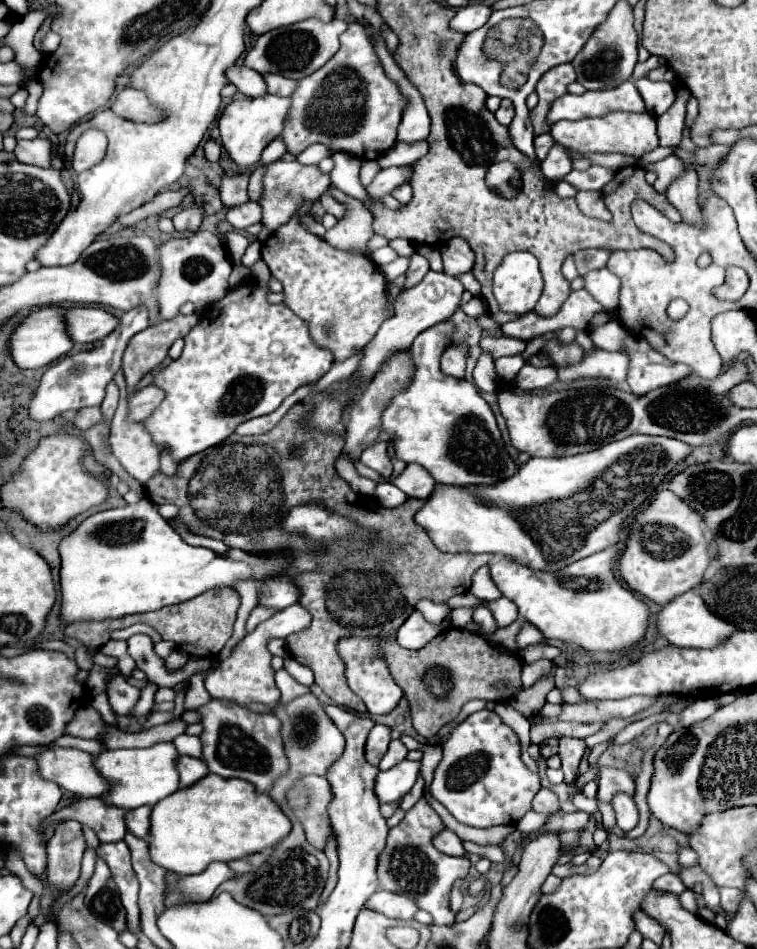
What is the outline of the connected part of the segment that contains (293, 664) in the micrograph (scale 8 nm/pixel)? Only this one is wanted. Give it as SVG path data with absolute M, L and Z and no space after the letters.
M287 657L287 659L285 659L285 669L287 669L299 683L303 683L303 685L307 685L307 687L313 683L313 673L311 673L311 669L305 667L305 665L301 665L301 663L297 663L293 657Z

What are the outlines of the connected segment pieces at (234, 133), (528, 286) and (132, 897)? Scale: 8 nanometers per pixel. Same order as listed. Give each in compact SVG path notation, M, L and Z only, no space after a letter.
M267 95L267 97L257 97L257 99L241 99L233 101L225 107L223 115L219 117L219 131L222 146L229 157L239 165L239 167L251 167L259 161L263 149L281 135L285 115L289 113L291 99L289 97L277 97L277 95Z
M509 253L493 273L493 295L501 311L523 315L541 297L543 279L531 253Z
M125 841L117 843L99 843L97 855L109 865L111 875L119 887L121 903L127 911L127 927L131 933L139 931L139 907L137 907L137 893L139 893L139 881L135 877L135 871L131 867L131 853L125 845Z

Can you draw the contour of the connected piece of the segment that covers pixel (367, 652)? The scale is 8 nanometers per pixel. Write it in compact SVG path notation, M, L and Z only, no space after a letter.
M345 637L345 639L339 639L337 653L345 661L345 677L347 677L349 689L365 701L367 711L373 715L391 713L395 705L399 703L399 699L403 697L403 689L387 672L387 663L381 658L379 639L376 637Z

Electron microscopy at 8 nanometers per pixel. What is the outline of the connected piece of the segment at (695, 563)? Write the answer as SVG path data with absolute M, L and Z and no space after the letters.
M659 491L653 503L631 521L629 543L619 561L621 577L633 591L659 605L667 605L667 601L677 595L699 587L713 561L701 525L703 517L699 517L695 509L691 509L685 501L679 501L675 493Z

